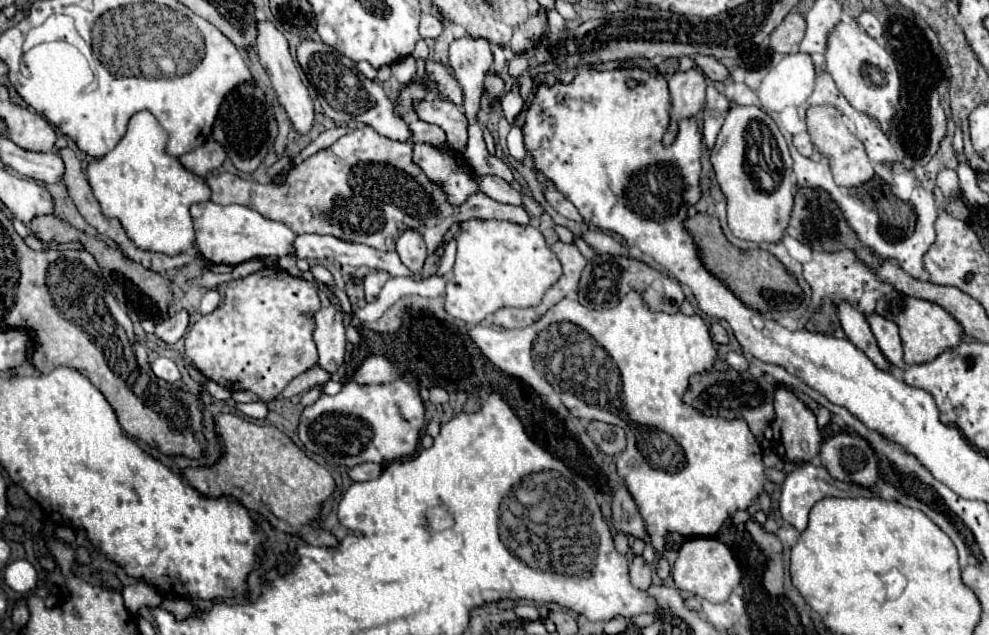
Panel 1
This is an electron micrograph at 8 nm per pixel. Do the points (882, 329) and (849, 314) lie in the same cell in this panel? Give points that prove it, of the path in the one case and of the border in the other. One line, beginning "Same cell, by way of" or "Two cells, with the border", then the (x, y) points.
Two cells, with the border (864, 313), (867, 323), (871, 326), (873, 335), (875, 335), (876, 342), (883, 352), (884, 358), (887, 358), (888, 362), (892, 363), (895, 370)

